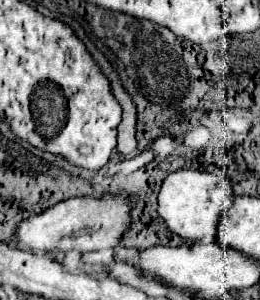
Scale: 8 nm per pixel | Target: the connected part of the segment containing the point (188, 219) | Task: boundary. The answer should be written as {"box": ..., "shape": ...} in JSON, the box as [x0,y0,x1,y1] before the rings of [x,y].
{"box":[157,169,233,241],"shape":[[[181,169],[171,173],[159,191],[159,209],[157,213],[163,217],[167,227],[191,241],[211,241],[215,239],[215,225],[219,223],[219,213],[223,213],[225,205],[233,201],[233,189],[227,179],[215,177],[205,171]]]}

